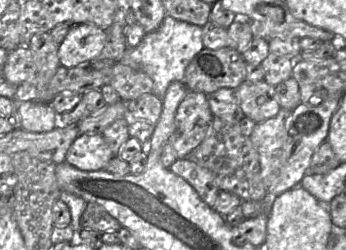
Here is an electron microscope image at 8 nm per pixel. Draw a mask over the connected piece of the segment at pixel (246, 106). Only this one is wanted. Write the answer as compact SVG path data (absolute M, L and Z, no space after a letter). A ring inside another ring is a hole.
M244 80L235 91L240 113L255 123L276 116L281 109L275 98L275 87L264 80L256 83Z

